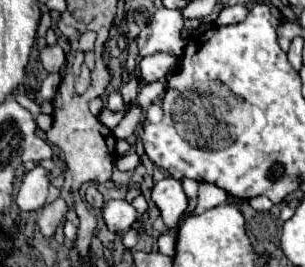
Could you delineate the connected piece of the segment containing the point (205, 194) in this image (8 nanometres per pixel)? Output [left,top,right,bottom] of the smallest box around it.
[179,183,227,225]

